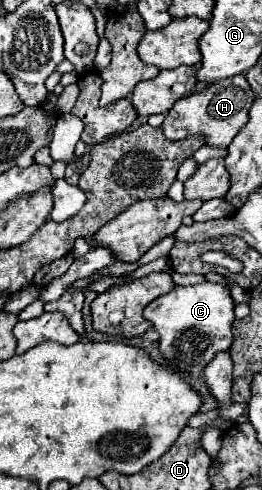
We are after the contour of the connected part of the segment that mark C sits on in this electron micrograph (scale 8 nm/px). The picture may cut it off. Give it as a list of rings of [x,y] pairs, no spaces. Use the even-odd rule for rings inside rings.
[[[195,284],[195,286],[175,286],[169,294],[153,300],[143,316],[159,332],[159,352],[169,362],[169,366],[179,374],[199,376],[211,358],[231,346],[231,324],[235,320],[233,300],[225,286],[221,284]]]

